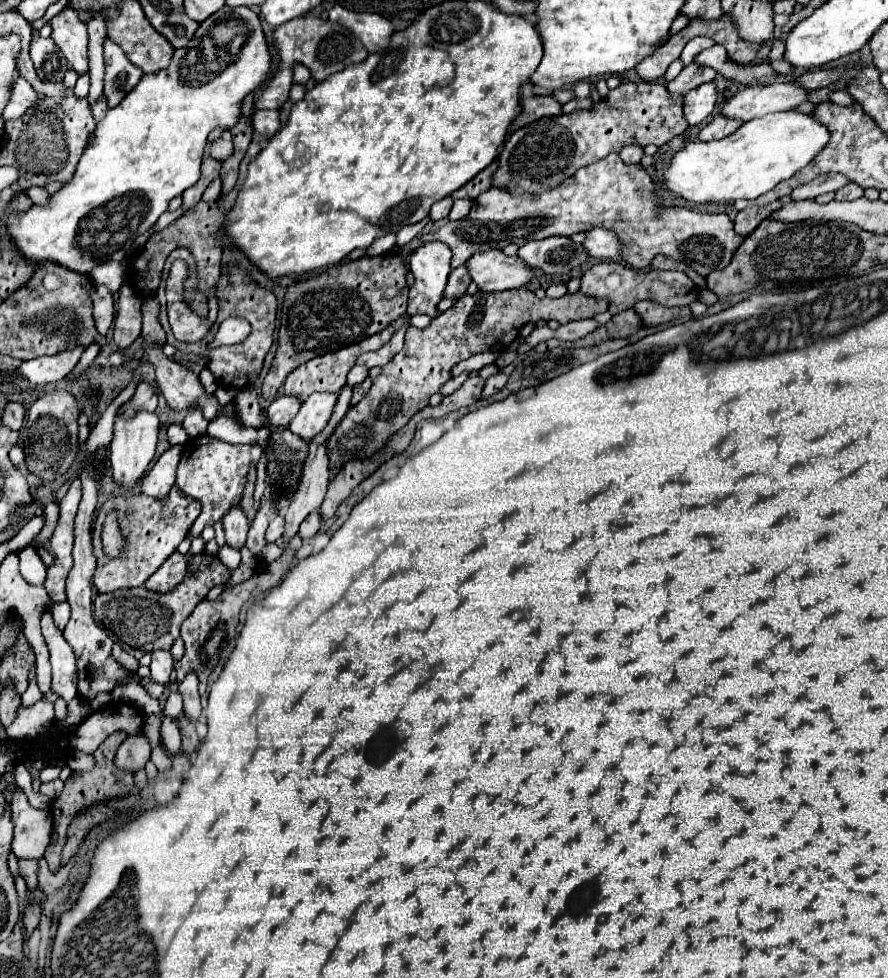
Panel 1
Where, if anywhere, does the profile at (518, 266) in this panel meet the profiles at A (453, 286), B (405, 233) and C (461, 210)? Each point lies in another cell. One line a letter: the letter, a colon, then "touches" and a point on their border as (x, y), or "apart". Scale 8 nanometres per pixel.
A: touches (468, 273)
B: apart
C: apart

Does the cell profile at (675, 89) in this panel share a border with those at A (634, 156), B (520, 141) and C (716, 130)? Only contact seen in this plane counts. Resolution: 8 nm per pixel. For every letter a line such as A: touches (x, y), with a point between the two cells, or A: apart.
A: apart
B: touches (669, 94)
C: apart

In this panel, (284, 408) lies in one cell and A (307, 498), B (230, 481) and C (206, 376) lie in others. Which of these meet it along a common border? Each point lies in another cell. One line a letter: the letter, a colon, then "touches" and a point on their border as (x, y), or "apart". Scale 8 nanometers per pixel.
A: apart
B: apart
C: apart

